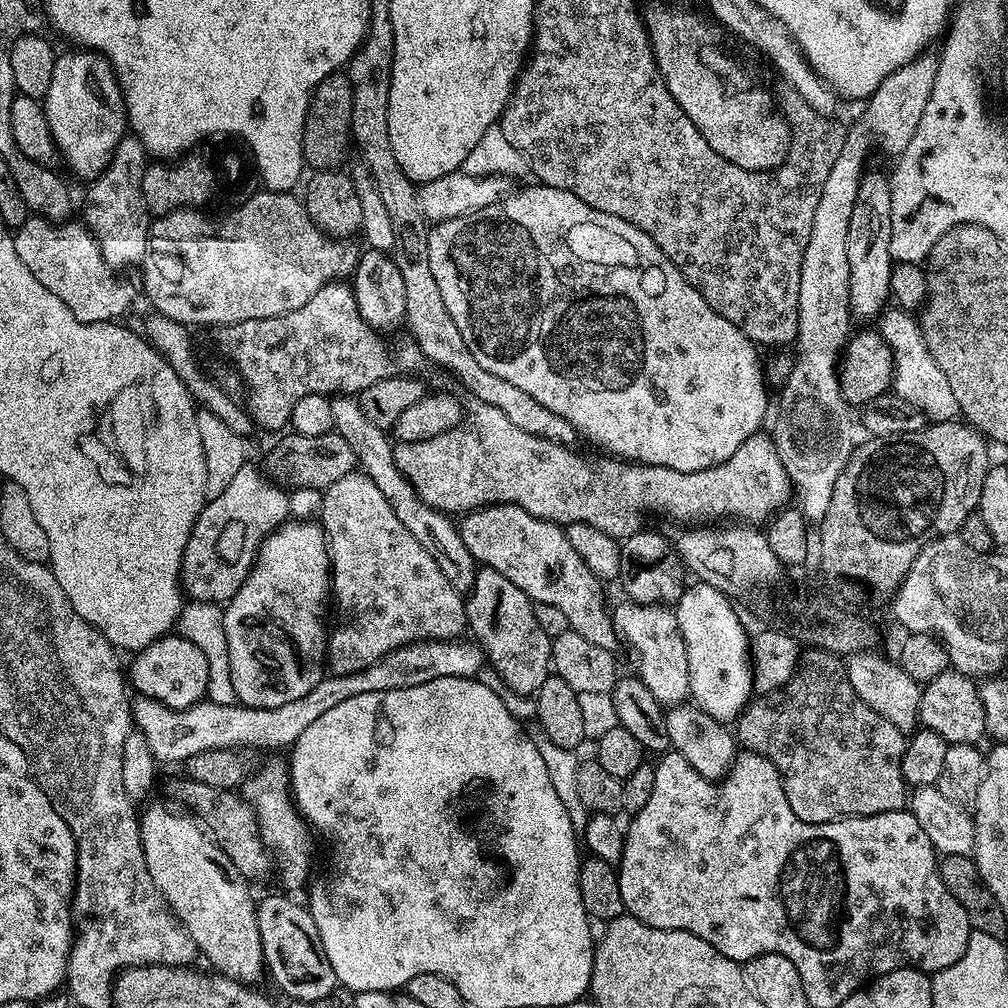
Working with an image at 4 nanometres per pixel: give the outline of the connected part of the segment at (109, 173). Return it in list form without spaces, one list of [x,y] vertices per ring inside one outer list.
[[[126,134],[118,142],[118,146],[112,155],[112,161],[106,166],[106,170],[95,180],[87,185],[88,193],[84,196],[83,223],[92,231],[92,237],[100,243],[102,254],[111,268],[128,270],[131,264],[143,265],[144,255],[148,249],[148,230],[150,227],[150,213],[146,206],[146,198],[142,198],[142,174],[149,163],[149,153],[144,151],[142,142],[137,136]]]

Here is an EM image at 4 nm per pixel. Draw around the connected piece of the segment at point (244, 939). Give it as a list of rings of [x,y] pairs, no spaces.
[[[149,803],[148,809],[139,813],[140,837],[142,850],[146,858],[146,870],[150,870],[150,878],[154,878],[154,886],[162,894],[173,914],[180,919],[182,926],[194,938],[199,955],[213,964],[215,971],[221,976],[238,980],[245,986],[255,985],[260,972],[265,971],[264,951],[258,934],[256,921],[257,901],[252,900],[250,882],[230,862],[230,858],[217,846],[215,839],[202,827],[195,816],[184,810],[164,804]]]

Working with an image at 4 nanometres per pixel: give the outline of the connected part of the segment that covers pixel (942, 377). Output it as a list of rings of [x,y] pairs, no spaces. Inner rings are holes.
[[[899,306],[885,307],[878,317],[878,331],[892,355],[891,391],[898,398],[922,410],[929,421],[939,422],[959,417],[960,407],[950,391],[950,382],[946,382],[946,374],[942,374],[930,350],[926,350],[917,317]]]

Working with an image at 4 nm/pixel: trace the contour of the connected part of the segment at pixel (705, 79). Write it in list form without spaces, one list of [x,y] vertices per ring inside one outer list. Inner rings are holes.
[[[652,4],[648,9],[643,9],[644,28],[648,32],[658,70],[678,106],[682,106],[706,142],[710,142],[710,146],[722,154],[722,158],[751,172],[774,169],[788,159],[788,153],[792,150],[792,128],[788,125],[787,115],[781,109],[780,112],[776,109],[771,90],[724,49],[725,33],[720,24],[701,12],[695,12],[692,8],[679,8],[676,4]]]

